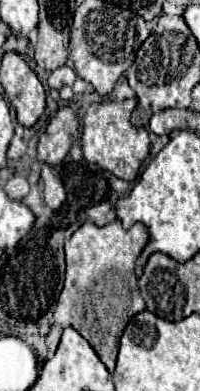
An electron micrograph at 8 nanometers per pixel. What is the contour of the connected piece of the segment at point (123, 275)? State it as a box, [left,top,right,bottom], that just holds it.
[47,220,149,373]

